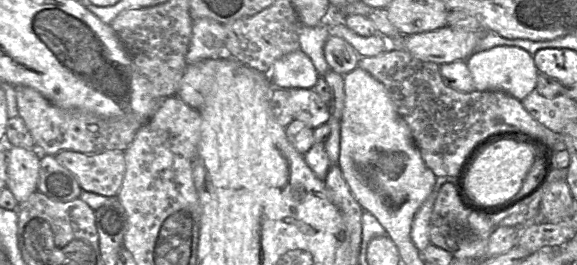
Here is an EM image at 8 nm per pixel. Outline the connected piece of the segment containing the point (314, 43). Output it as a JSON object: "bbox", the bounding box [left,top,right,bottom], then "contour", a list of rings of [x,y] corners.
{"bbox":[299,22,331,77],"contour":[[[322,22],[313,27],[301,24],[299,28],[300,49],[309,56],[319,77],[331,70],[324,56],[324,45],[329,36],[328,26]]]}

